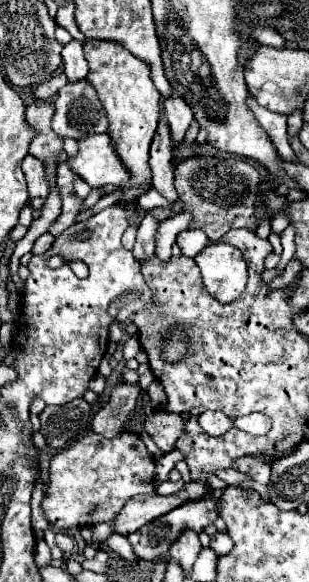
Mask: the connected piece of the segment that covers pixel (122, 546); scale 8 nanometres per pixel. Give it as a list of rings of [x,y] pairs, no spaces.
[[[111,534],[109,540],[107,540],[107,546],[109,546],[113,552],[117,552],[121,558],[131,560],[131,562],[139,562],[139,556],[135,554],[135,550],[131,548],[131,542],[129,542],[125,536]]]

